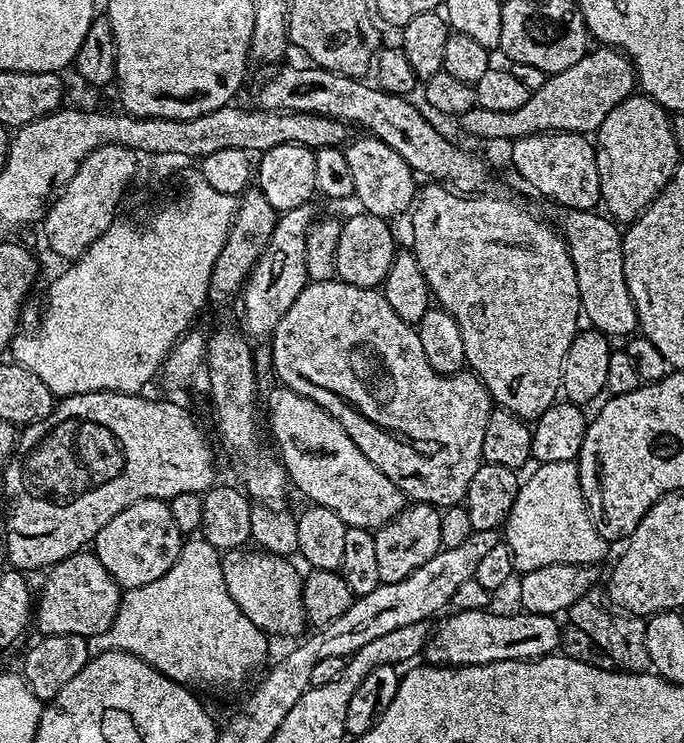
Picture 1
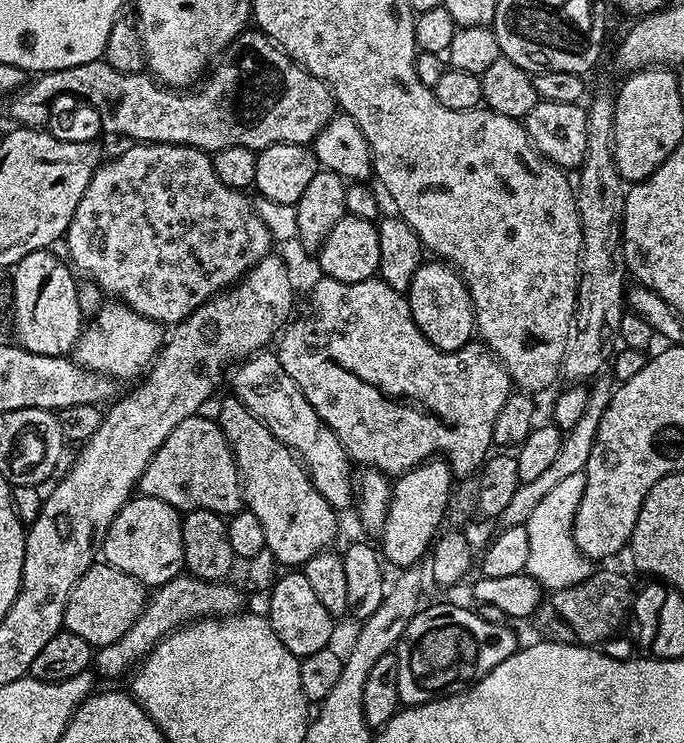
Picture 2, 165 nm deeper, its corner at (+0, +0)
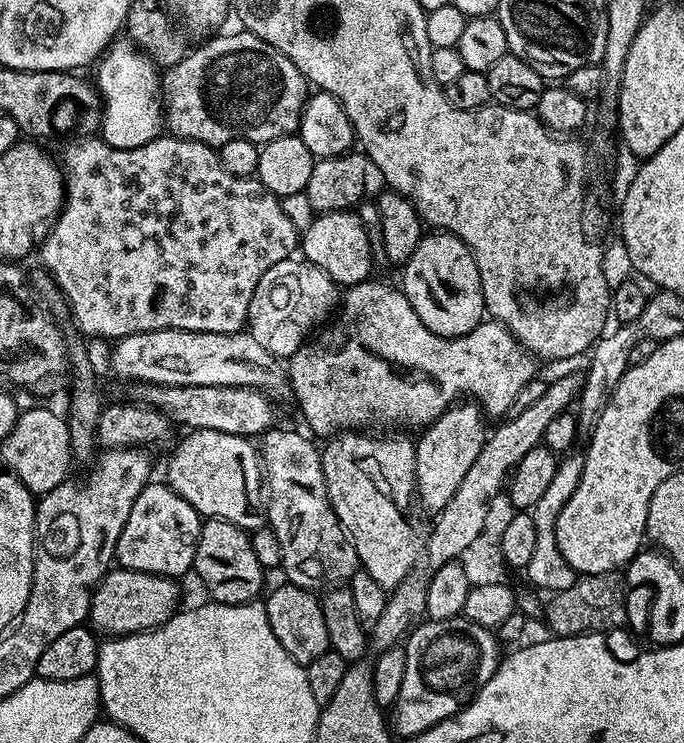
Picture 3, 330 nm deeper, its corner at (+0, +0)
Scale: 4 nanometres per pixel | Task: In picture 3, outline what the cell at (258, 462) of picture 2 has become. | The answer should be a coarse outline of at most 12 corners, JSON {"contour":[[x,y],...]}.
{"contour":[[263,437],[266,524],[287,583],[347,585],[360,559],[320,452]]}

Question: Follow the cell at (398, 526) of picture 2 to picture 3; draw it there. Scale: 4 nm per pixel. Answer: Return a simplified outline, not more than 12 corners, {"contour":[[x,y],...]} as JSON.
{"contour":[[457,402],[416,445],[416,495],[439,514],[484,449],[485,413]]}

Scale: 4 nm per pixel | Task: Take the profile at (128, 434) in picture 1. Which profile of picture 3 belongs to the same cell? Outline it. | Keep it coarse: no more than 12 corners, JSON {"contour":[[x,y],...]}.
{"contour":[[192,430],[167,483],[204,518],[266,524],[251,439]]}

